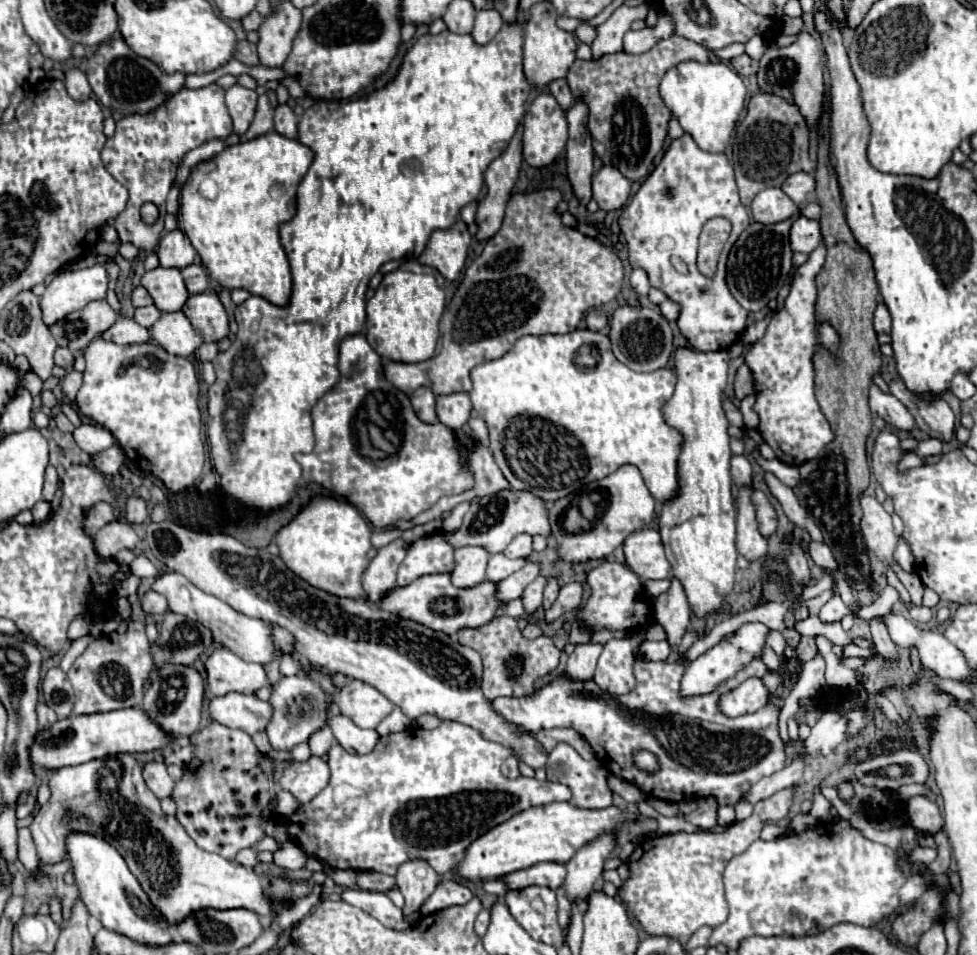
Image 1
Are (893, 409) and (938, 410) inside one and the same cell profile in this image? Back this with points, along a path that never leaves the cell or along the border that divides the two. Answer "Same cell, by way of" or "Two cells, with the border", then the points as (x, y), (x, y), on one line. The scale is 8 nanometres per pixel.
Two cells, with the border (890, 394), (894, 395), (894, 397), (897, 397), (908, 408), (908, 411), (912, 414), (913, 420), (915, 421), (915, 426)

